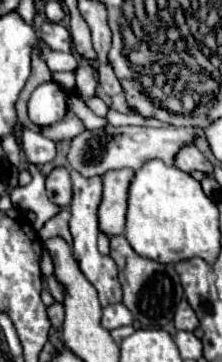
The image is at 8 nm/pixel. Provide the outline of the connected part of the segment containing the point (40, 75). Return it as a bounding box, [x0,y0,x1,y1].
[16,48,52,132]

